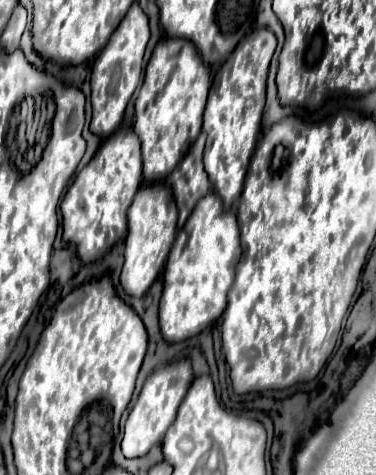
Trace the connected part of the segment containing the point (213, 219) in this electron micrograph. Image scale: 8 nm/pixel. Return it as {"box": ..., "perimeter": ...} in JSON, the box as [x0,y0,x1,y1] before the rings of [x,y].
{"box":[159,192,241,342],"perimeter":[[[207,192],[195,204],[189,220],[179,230],[165,264],[159,324],[167,342],[191,338],[221,316],[239,258],[241,246],[237,218],[231,210],[223,208],[223,202],[215,192]]]}

